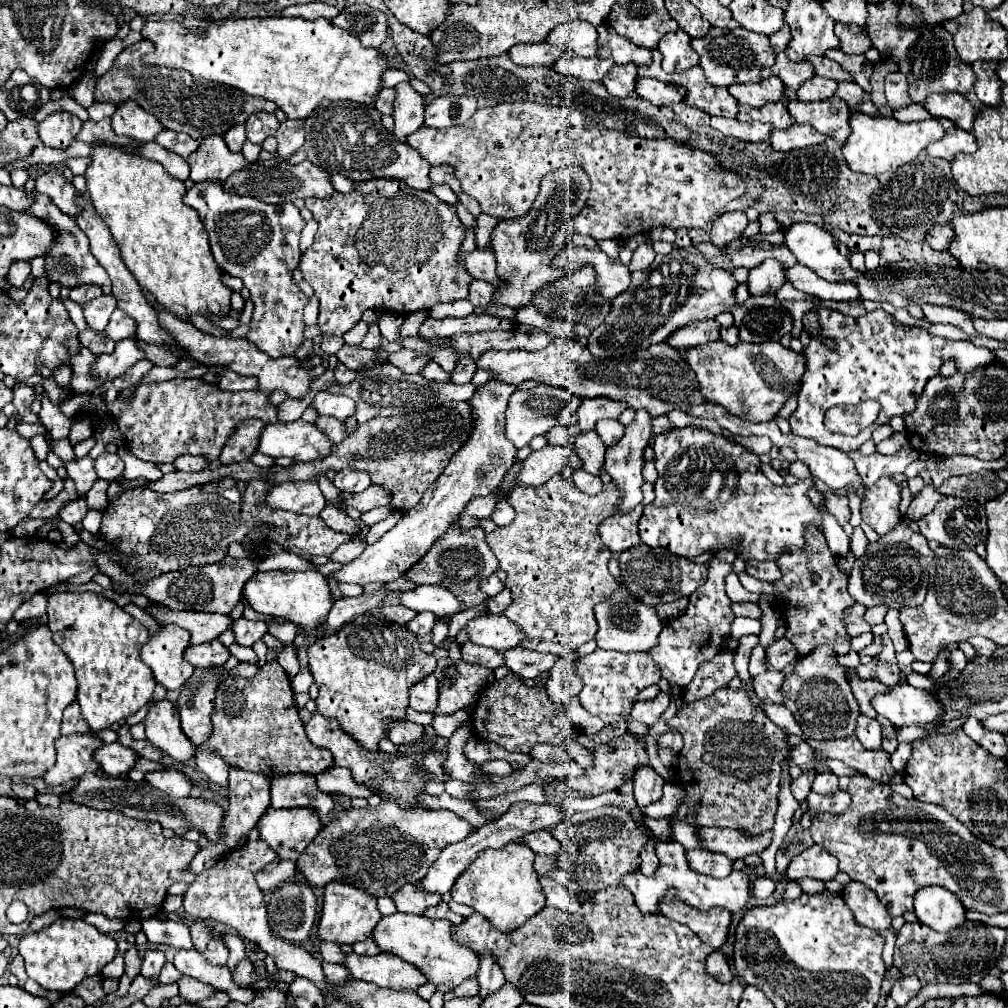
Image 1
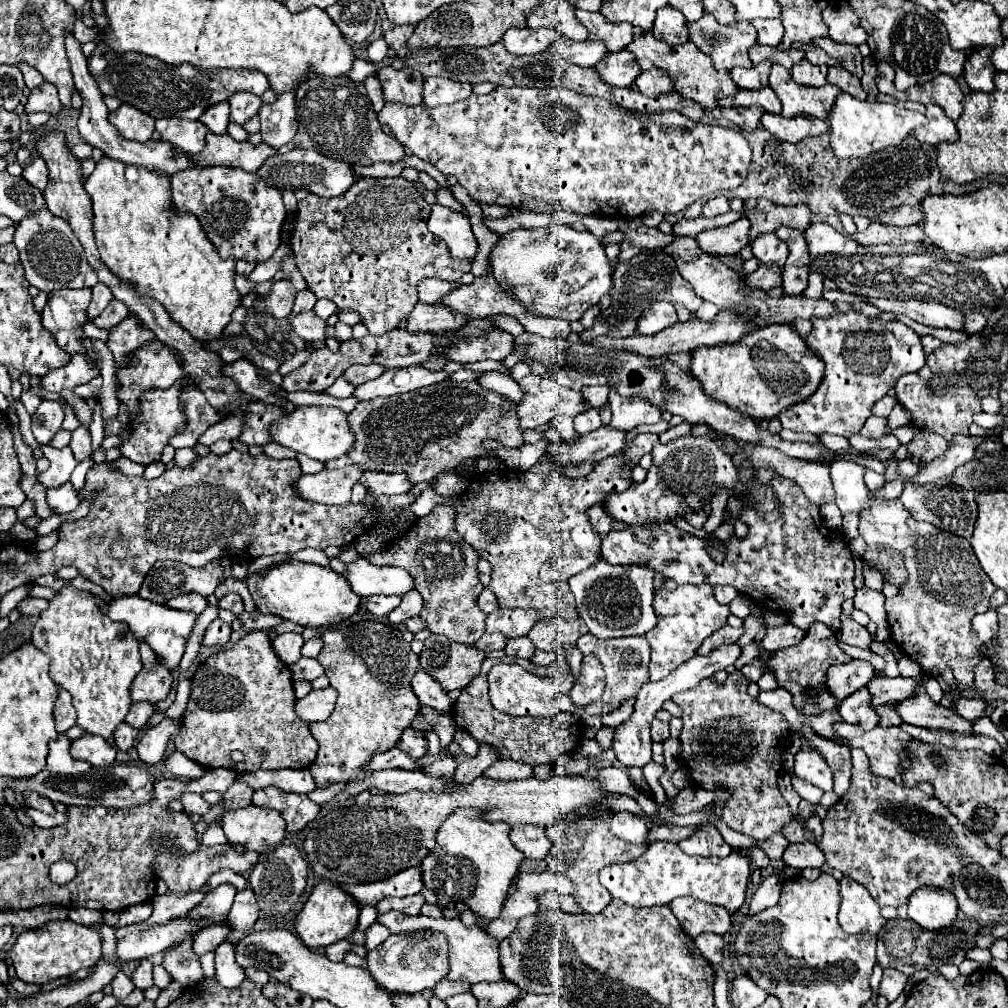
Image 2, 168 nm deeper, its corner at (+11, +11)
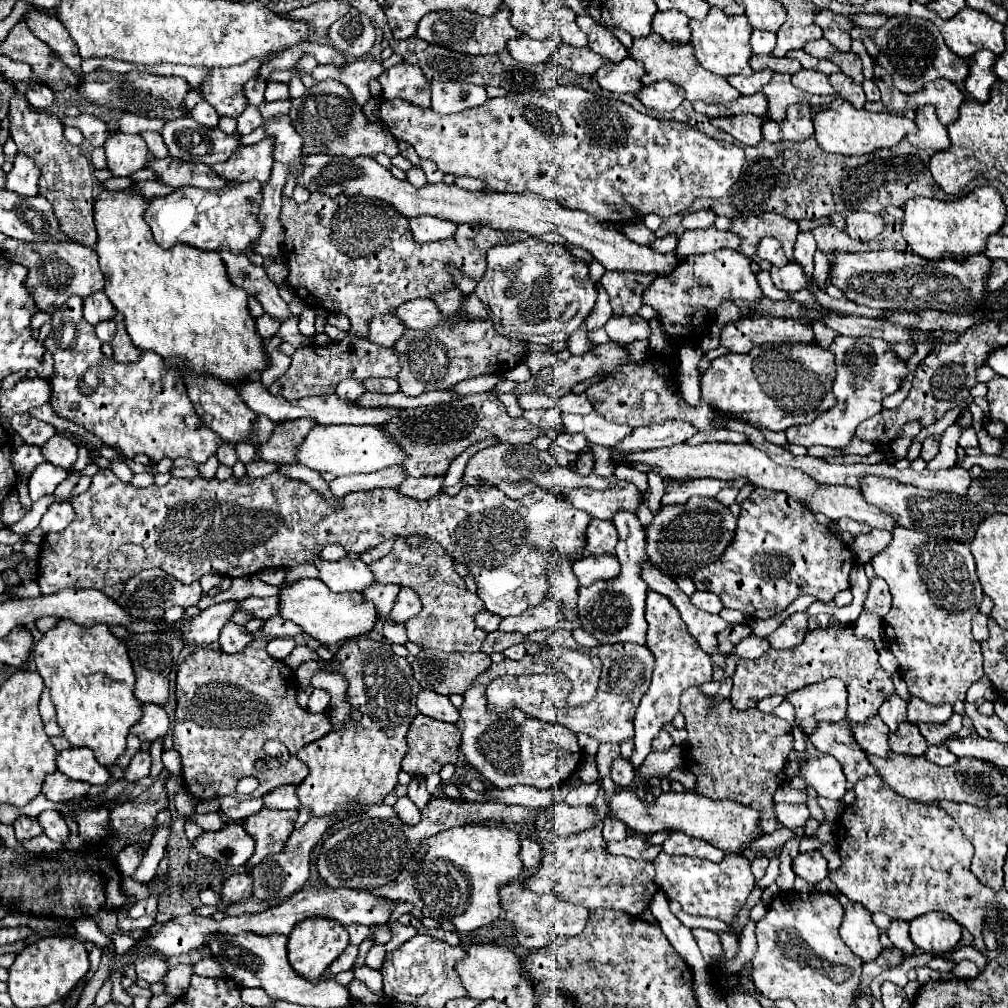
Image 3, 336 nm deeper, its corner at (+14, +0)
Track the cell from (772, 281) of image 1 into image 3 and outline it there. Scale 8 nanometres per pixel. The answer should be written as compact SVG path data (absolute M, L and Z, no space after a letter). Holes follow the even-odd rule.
M762 238L760 240L756 256L770 262L772 266L778 266L778 268L782 268L788 262L786 256L784 256L784 250L782 250L782 244L778 240L772 240L772 238Z

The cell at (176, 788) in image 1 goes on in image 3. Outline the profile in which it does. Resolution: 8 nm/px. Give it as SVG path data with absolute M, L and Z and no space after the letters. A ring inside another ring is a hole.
M204 814L196 818L196 824L200 824L204 830L222 830L226 826L226 822L218 816L218 814Z

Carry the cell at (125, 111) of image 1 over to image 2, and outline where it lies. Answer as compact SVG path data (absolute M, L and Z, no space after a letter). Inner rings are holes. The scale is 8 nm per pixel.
M123 103L119 109L109 113L111 125L117 127L117 131L131 141L149 141L151 133L155 131L155 119L141 113L133 105Z

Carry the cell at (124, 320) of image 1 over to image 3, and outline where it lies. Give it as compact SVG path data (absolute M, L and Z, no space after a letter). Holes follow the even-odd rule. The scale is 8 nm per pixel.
M106 320L106 322L96 326L96 336L98 336L100 342L108 342L110 344L112 338L114 338L114 332L116 332L116 322L114 320Z

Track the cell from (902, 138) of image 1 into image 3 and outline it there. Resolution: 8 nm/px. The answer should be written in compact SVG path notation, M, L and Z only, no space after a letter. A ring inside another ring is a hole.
M834 98L828 108L822 108L814 112L814 136L816 142L824 152L834 152L834 154L844 154L844 156L860 156L860 154L870 154L880 148L892 148L896 146L904 136L916 132L914 120L900 116L900 114L890 114L890 112L868 112L868 110L856 110L852 104L848 104L842 98Z

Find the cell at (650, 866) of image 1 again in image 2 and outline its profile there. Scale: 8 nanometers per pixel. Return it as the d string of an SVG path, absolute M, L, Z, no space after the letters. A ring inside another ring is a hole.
M619 811L615 813L615 817L611 819L611 831L623 839L625 843L633 843L633 845L647 845L647 837L649 837L649 827L643 821L643 817L627 813L627 811Z

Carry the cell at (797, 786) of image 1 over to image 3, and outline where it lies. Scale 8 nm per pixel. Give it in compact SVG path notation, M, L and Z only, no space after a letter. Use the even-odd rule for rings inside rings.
M818 756L802 762L800 776L806 780L808 786L816 790L818 796L842 800L846 794L846 776L834 756Z

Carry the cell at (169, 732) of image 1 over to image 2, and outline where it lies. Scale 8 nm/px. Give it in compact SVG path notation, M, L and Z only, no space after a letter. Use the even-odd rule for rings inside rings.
M157 665L155 671L143 669L131 685L131 701L133 703L149 701L151 705L155 705L169 695L171 685L173 685L173 677L163 665Z

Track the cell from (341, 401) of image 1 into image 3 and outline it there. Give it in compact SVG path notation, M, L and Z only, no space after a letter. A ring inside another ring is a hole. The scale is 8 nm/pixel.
M342 380L336 388L336 394L340 398L350 398L350 400L360 398L364 392L366 392L366 388L364 388L362 380Z

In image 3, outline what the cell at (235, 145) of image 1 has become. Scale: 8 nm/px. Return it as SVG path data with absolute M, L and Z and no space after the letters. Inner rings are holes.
M198 102L196 104L196 108L190 112L190 116L196 120L196 122L200 122L200 124L204 124L204 126L208 126L208 128L216 128L218 126L218 112L208 104L208 102Z

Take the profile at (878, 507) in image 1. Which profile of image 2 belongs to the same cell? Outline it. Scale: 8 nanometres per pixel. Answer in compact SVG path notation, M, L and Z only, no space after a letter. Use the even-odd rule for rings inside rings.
M867 469L865 485L871 493L871 505L865 513L859 513L861 537L875 551L881 547L903 551L909 571L903 589L893 599L887 599L885 605L891 639L905 655L919 663L923 671L931 673L939 669L939 673L943 673L945 667L951 667L959 683L973 683L973 667L985 657L986 648L971 635L971 619L989 609L989 597L997 587L991 585L967 539L915 521L897 499L877 499L875 493L885 485L883 475Z

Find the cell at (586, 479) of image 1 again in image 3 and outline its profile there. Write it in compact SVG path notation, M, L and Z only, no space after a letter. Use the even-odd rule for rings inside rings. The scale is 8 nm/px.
M592 452L580 454L578 456L578 462L576 462L576 472L580 476L588 476L592 472L592 468L594 468L594 456L592 456Z

